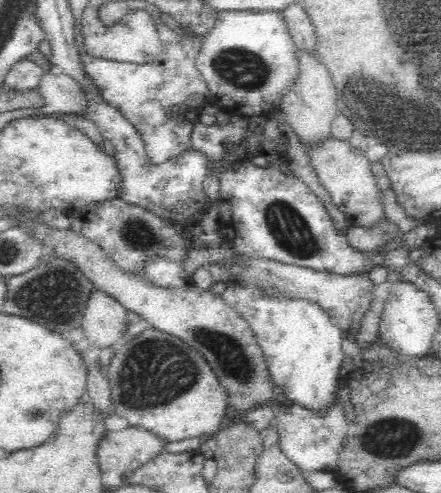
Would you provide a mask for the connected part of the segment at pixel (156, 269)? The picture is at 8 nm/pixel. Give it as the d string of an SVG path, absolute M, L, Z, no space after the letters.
M164 259L146 265L143 277L163 289L189 288L192 281L182 265Z

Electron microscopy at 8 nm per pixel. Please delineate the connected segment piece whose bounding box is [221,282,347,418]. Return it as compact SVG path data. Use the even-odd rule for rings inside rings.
M232 282L228 283L227 289L221 297L250 325L254 342L264 355L270 383L276 388L280 388L280 392L290 402L304 407L306 411L318 415L318 418L329 415L329 412L338 406L338 383L342 379L341 374L347 361L346 355L341 349L342 339L345 338L343 330L330 319L330 316L320 306L307 300L270 299L270 297L264 297L254 287L246 288L240 283Z

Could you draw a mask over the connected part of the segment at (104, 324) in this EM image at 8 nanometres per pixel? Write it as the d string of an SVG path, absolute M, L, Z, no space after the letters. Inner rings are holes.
M96 288L90 292L81 328L90 344L108 346L122 339L126 317L127 311L117 298Z

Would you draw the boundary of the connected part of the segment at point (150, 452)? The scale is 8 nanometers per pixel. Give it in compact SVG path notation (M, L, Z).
M140 424L108 431L99 448L101 469L121 475L164 453L168 442L160 432Z

